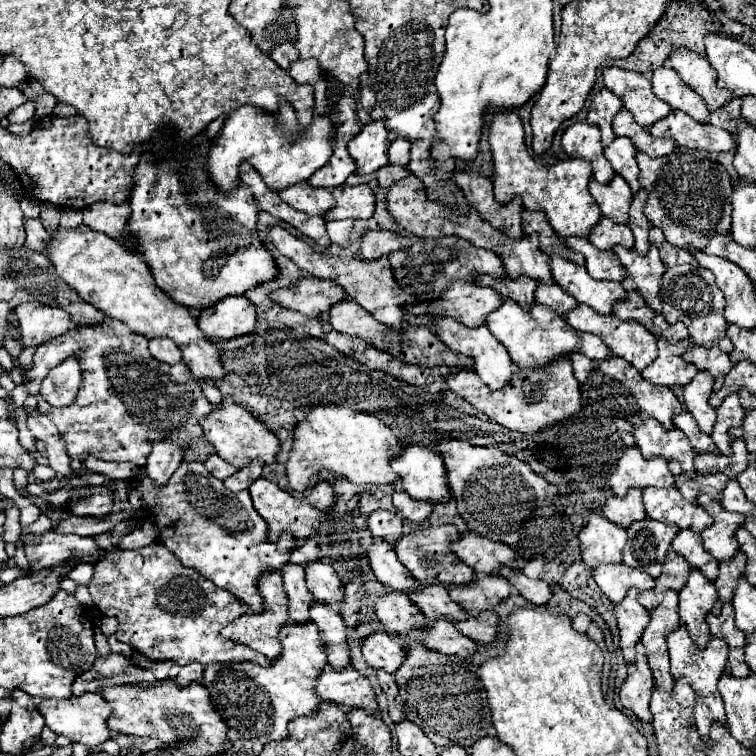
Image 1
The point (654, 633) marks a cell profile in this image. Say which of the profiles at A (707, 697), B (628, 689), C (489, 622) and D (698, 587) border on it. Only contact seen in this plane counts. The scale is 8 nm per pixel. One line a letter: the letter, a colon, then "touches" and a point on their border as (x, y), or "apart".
A: touches (668, 652)
B: touches (648, 663)
C: apart
D: touches (678, 609)

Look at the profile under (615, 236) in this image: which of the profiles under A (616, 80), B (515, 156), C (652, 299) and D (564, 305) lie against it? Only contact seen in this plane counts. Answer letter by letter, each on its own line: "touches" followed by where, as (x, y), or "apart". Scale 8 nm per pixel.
A: apart
B: touches (595, 226)
C: touches (623, 247)
D: apart

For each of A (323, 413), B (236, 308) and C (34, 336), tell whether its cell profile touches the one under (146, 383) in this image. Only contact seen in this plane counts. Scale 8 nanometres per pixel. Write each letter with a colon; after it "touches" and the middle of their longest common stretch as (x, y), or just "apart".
A: apart
B: apart
C: touches (57, 336)

